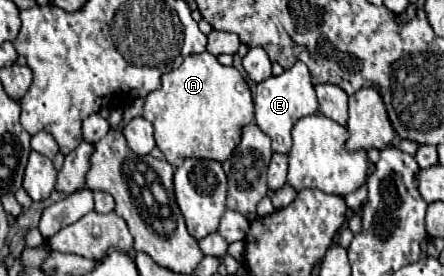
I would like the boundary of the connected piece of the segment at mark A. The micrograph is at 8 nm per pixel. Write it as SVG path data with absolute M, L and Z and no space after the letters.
M203 51L187 55L177 69L161 75L161 89L151 91L143 117L155 127L155 141L165 159L179 167L187 157L225 161L239 145L243 125L253 121L253 99L247 81L235 67L225 67Z

